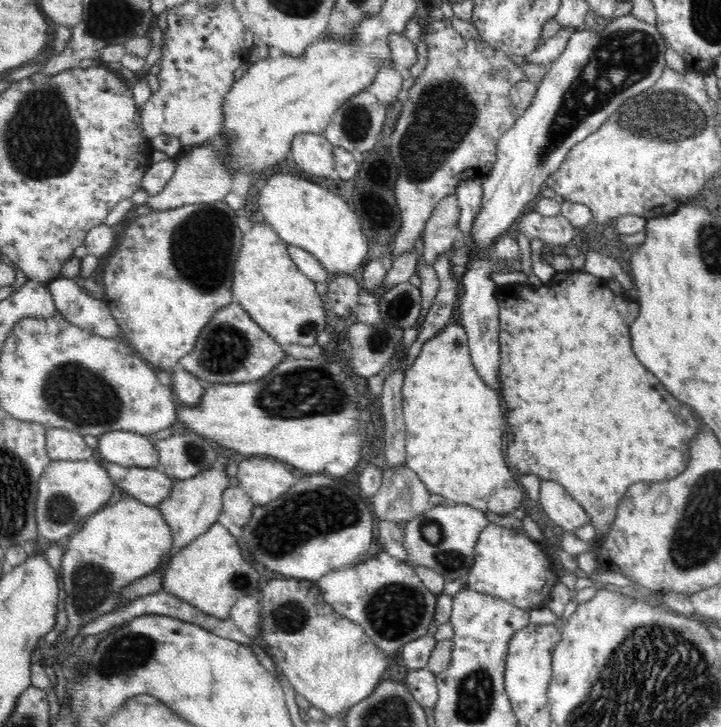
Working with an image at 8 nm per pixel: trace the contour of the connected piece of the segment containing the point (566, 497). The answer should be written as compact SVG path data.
M540 479L539 497L548 518L566 532L576 532L591 522L587 512L559 482Z

